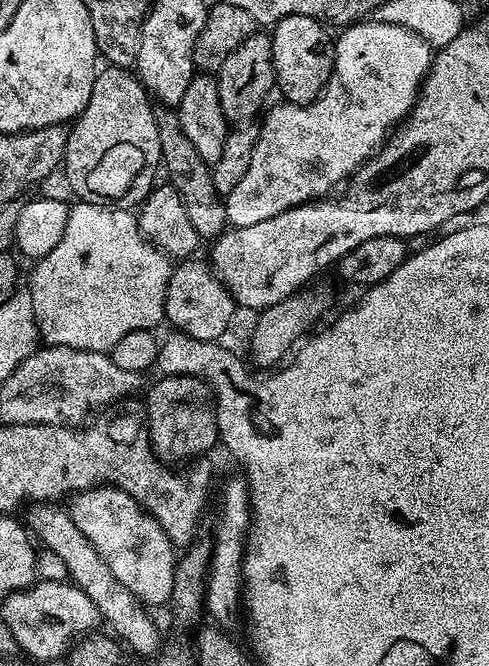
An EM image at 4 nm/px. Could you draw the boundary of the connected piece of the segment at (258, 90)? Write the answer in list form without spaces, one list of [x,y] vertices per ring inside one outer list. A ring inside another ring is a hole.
[[[257,30],[250,34],[222,62],[215,73],[218,86],[218,102],[222,102],[222,114],[228,119],[229,125],[239,126],[255,121],[256,114],[265,107],[264,99],[276,88],[276,71],[272,61],[272,38],[267,31]]]

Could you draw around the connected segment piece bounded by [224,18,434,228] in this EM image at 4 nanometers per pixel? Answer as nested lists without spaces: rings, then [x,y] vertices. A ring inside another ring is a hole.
[[[375,18],[349,24],[341,32],[344,33],[337,35],[334,40],[336,61],[332,67],[332,77],[328,79],[320,97],[313,104],[279,102],[272,109],[267,109],[268,117],[262,123],[260,136],[256,139],[250,167],[246,169],[242,182],[238,182],[238,186],[234,186],[224,200],[231,227],[254,226],[254,222],[266,222],[266,218],[274,218],[276,214],[296,208],[299,204],[335,193],[352,173],[357,172],[378,151],[393,129],[416,105],[424,75],[432,65],[432,45],[406,26],[387,24]]]

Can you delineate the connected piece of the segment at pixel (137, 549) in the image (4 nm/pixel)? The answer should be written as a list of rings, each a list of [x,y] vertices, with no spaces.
[[[111,486],[75,493],[70,503],[74,526],[78,526],[78,530],[82,530],[82,534],[86,534],[89,542],[100,551],[114,578],[118,578],[126,590],[133,592],[141,604],[167,605],[174,590],[178,552],[156,519],[145,512],[144,507],[130,494]]]

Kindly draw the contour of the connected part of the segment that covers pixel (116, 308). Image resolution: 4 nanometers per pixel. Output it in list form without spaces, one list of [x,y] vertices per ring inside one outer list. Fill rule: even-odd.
[[[73,203],[69,210],[69,217],[66,220],[65,233],[62,234],[62,238],[58,239],[58,244],[54,247],[54,250],[46,254],[45,257],[37,259],[31,266],[33,268],[32,273],[28,276],[26,291],[33,303],[39,339],[45,345],[53,348],[73,348],[74,350],[86,350],[87,352],[111,353],[112,348],[118,346],[118,342],[123,336],[130,334],[130,330],[156,330],[159,329],[159,324],[163,325],[165,323],[164,299],[166,298],[166,286],[172,277],[174,264],[156,245],[149,243],[141,235],[140,227],[137,224],[137,217],[129,209],[106,204]]]

